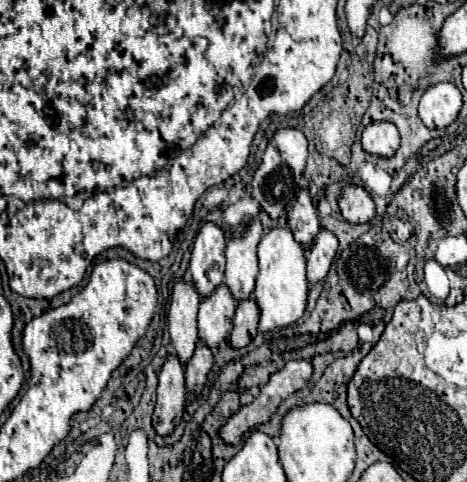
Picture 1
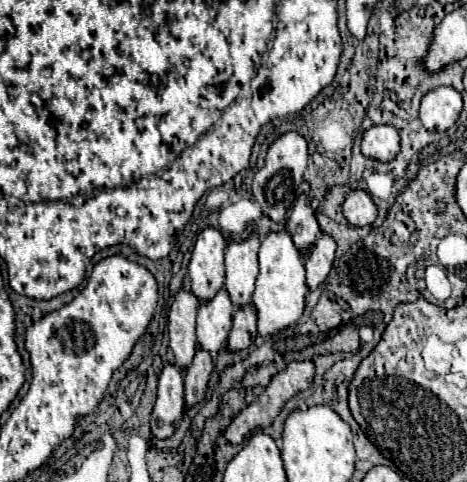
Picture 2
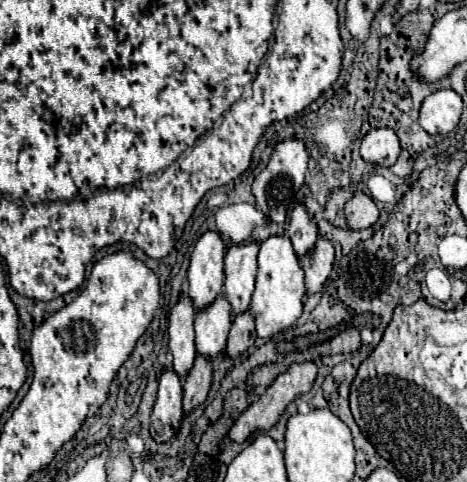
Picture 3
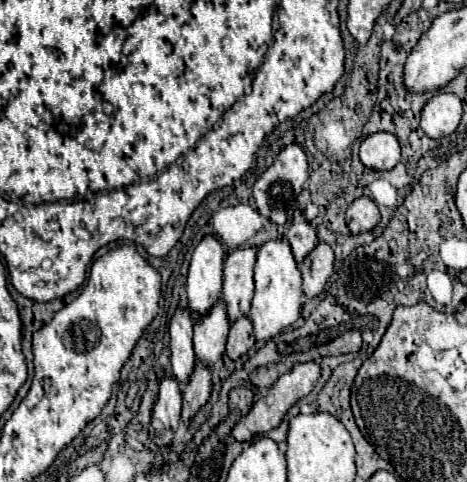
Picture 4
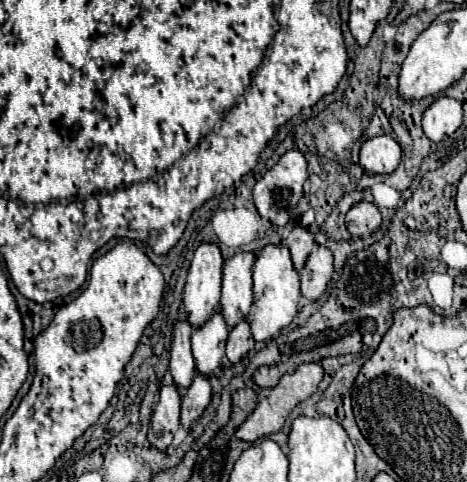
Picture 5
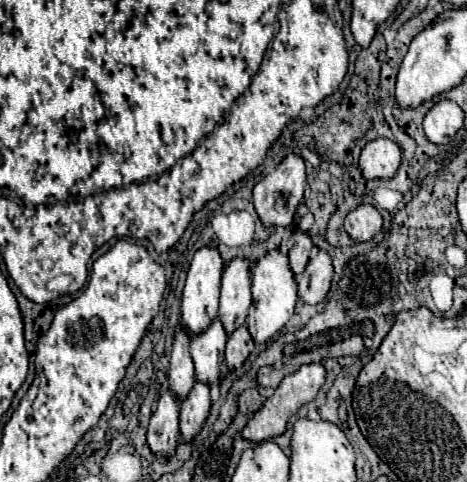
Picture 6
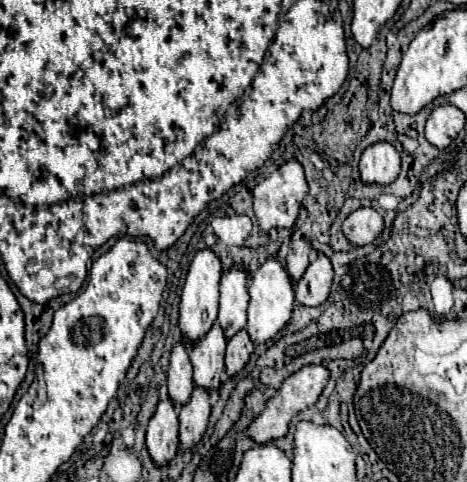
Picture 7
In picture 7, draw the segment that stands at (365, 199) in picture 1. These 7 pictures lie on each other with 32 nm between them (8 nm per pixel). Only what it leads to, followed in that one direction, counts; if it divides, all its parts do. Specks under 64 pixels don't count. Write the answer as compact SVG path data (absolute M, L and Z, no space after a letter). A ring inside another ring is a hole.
M370 206L354 210L352 214L348 214L348 218L342 224L346 238L358 246L370 244L376 236L380 236L382 228L384 228L382 216Z

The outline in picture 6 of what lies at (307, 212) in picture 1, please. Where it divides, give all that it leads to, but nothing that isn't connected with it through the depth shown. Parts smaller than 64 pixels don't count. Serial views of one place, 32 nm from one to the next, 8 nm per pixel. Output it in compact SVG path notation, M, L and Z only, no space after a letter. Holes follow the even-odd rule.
M294 230L294 232L292 232L292 236L286 240L286 246L288 246L288 256L290 256L292 272L300 274L300 272L306 268L306 264L308 264L310 250L314 248L312 236L310 236L308 232Z

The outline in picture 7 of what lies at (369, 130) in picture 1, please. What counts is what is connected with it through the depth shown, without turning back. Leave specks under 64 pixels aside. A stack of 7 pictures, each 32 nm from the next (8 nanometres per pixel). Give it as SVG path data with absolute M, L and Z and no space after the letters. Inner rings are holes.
M386 140L370 144L360 158L360 176L364 182L388 184L400 172L400 152Z

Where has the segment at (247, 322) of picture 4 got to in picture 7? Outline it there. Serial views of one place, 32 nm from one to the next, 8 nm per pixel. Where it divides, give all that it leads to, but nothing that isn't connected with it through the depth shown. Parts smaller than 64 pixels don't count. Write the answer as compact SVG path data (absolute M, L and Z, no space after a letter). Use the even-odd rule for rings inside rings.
M238 330L228 340L228 346L226 346L226 370L228 370L228 376L232 376L232 374L236 374L238 370L244 368L244 364L248 362L252 350L254 350L254 342L250 340L246 330Z

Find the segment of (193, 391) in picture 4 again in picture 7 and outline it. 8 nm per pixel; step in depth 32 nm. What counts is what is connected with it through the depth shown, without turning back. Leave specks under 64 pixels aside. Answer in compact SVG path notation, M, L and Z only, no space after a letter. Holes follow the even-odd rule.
M196 386L190 400L180 408L180 446L192 448L204 434L210 416L210 400L208 390Z

